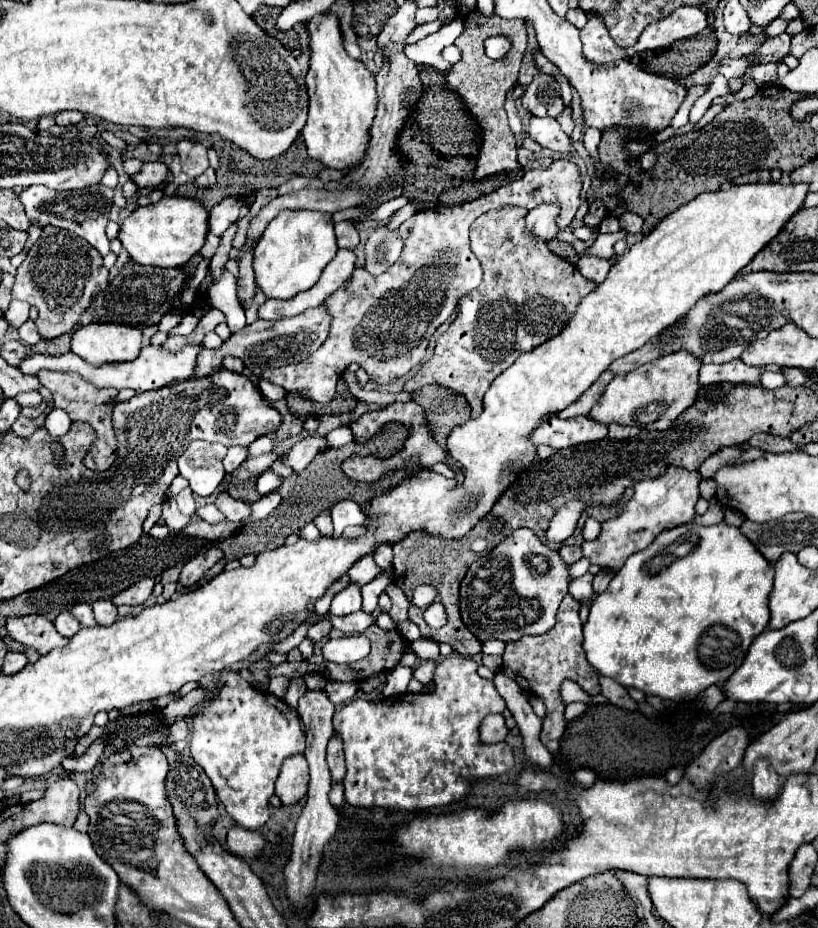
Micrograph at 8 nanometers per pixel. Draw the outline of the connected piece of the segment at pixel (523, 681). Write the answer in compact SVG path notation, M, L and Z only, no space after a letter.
M566 594L564 602L558 608L558 622L554 624L552 630L548 630L546 634L540 634L540 636L524 636L518 642L508 642L506 650L504 650L504 666L514 672L518 686L522 690L532 692L538 698L542 698L542 702L546 706L546 718L542 722L540 740L544 742L544 746L552 754L558 752L560 738L562 738L564 726L566 726L566 720L562 718L564 716L564 704L562 704L560 694L558 694L562 680L570 678L570 680L578 682L582 686L582 690L588 692L590 696L600 694L598 674L592 670L592 666L588 666L588 660L584 658L582 622L578 618L578 610L580 610L580 602L574 600L570 594Z

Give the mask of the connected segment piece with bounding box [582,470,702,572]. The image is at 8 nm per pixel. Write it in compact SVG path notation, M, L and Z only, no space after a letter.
M666 470L660 478L650 478L644 482L634 482L634 496L624 504L622 512L614 518L608 518L602 522L602 530L596 540L582 542L582 556L588 558L592 564L598 564L602 568L610 568L618 572L626 558L644 550L648 544L654 542L654 538L668 526L682 526L694 520L696 516L696 502L700 498L700 472L688 472L688 470Z

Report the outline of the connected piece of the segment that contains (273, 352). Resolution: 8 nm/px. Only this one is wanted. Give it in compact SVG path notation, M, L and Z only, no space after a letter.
M324 306L310 308L298 316L292 318L280 318L280 320L262 320L256 318L252 324L244 326L242 330L230 334L228 340L222 342L220 348L202 348L196 358L196 368L190 378L206 378L210 374L220 372L224 368L224 358L234 356L240 358L256 376L260 376L262 370L272 366L284 366L288 362L300 362L314 354L314 350L320 348L320 344L326 340L330 330L330 318L324 310Z

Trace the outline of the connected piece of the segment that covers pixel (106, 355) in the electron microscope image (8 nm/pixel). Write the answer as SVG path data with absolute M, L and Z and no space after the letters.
M86 324L72 336L72 352L90 364L126 362L138 356L142 342L140 328L124 324Z

